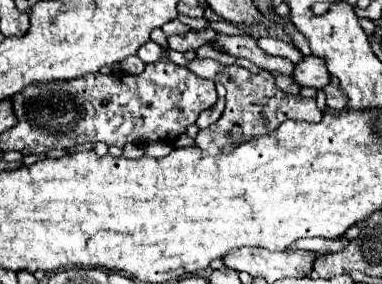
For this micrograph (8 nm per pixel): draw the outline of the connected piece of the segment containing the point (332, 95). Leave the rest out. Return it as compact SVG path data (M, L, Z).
M333 78L333 80L329 82L329 86L323 88L323 92L327 94L327 106L329 106L329 108L341 110L341 108L347 106L347 96L339 90L339 80L337 80L337 78Z

